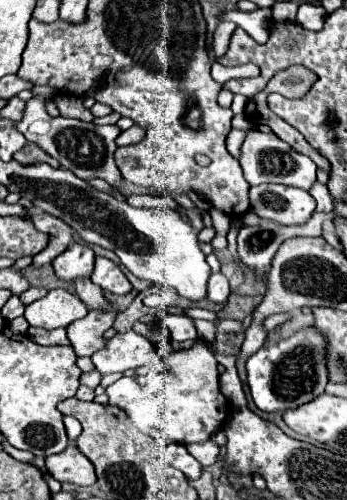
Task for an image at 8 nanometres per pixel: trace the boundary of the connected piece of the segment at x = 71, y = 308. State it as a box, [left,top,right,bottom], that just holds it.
[25,289,87,329]

